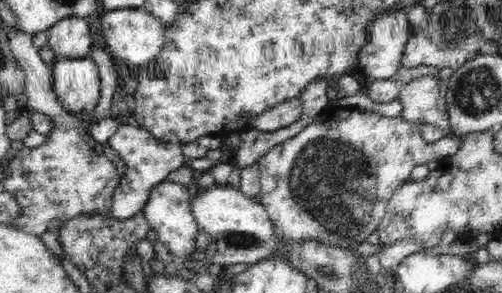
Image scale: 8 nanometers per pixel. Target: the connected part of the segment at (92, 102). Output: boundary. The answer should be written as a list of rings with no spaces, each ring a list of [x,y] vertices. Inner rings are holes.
[[[56,58],[52,64],[55,94],[65,110],[87,115],[101,98],[101,77],[97,63],[85,58]]]

